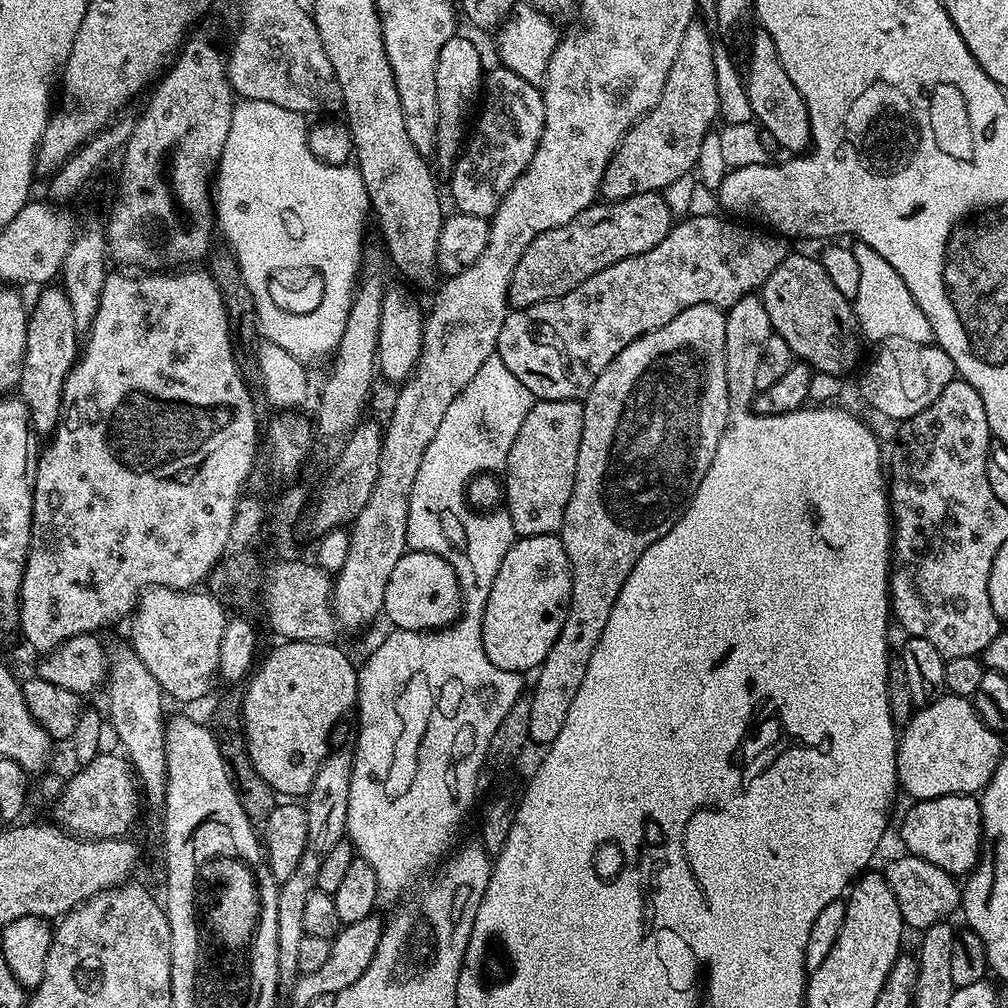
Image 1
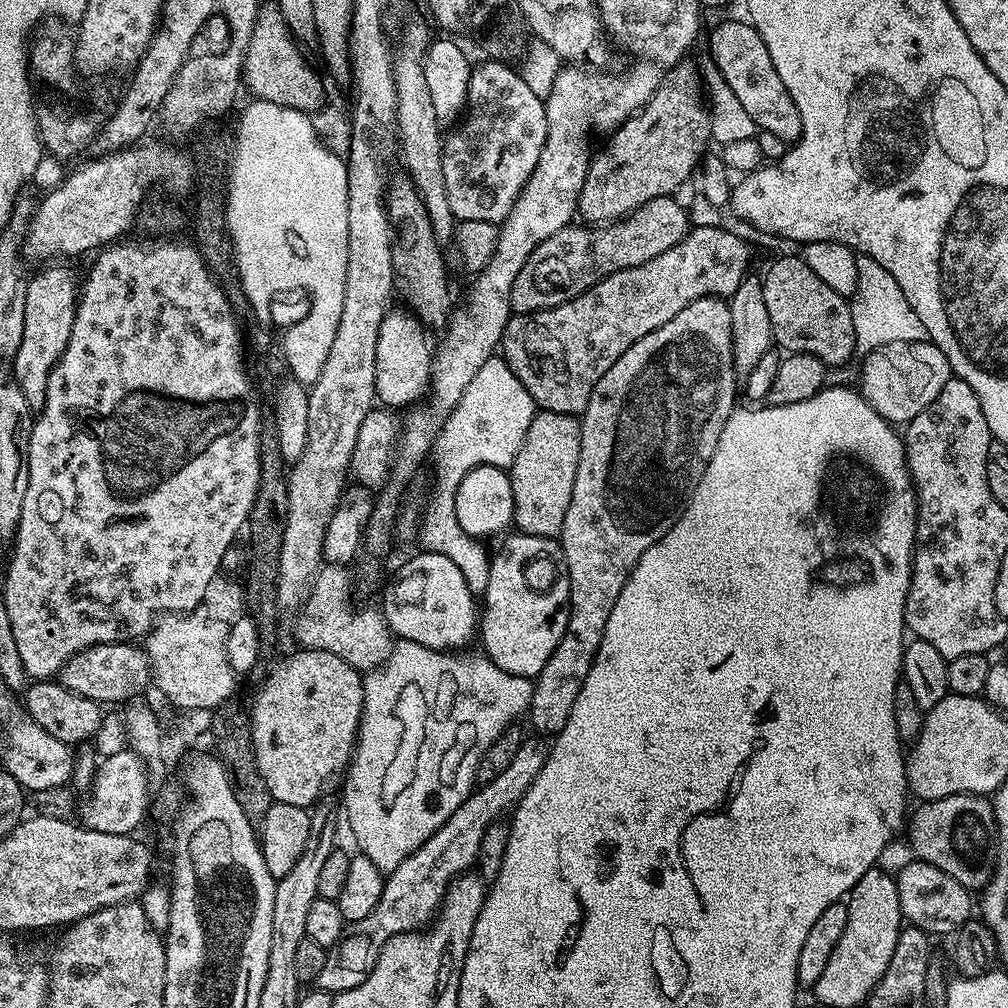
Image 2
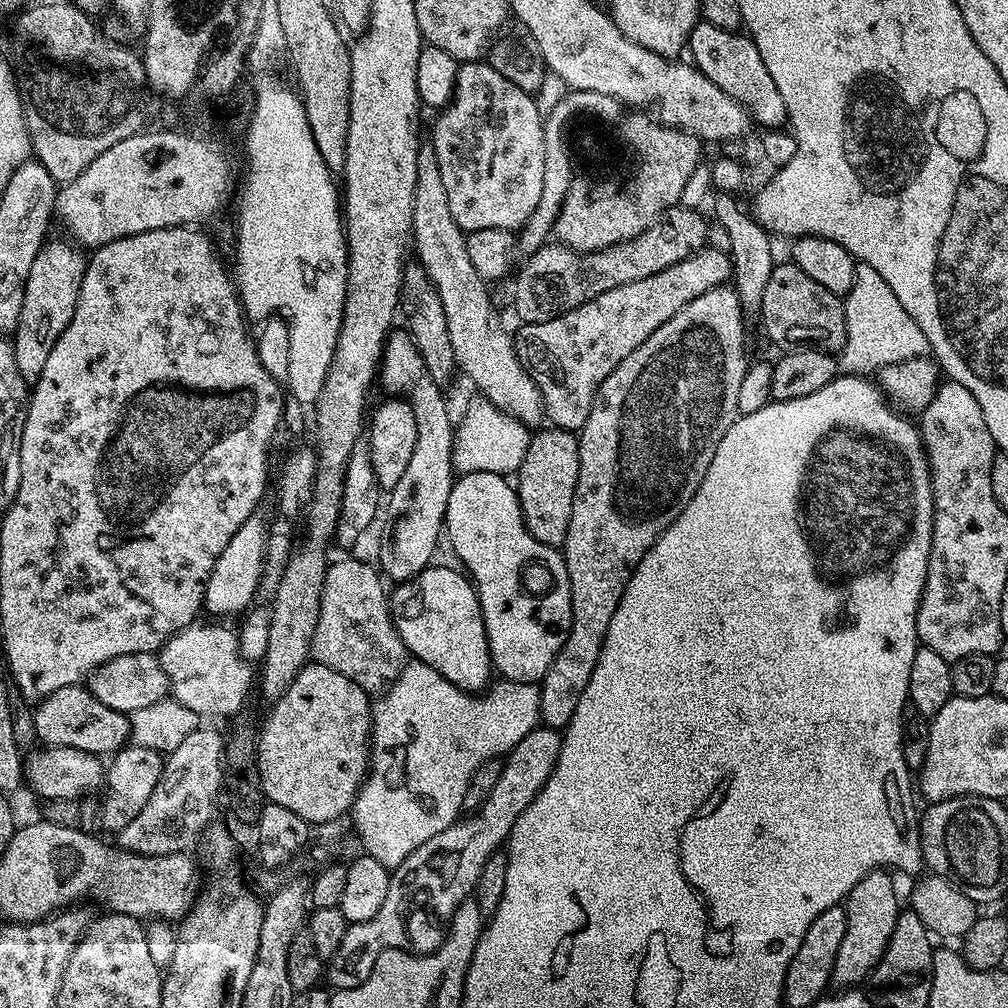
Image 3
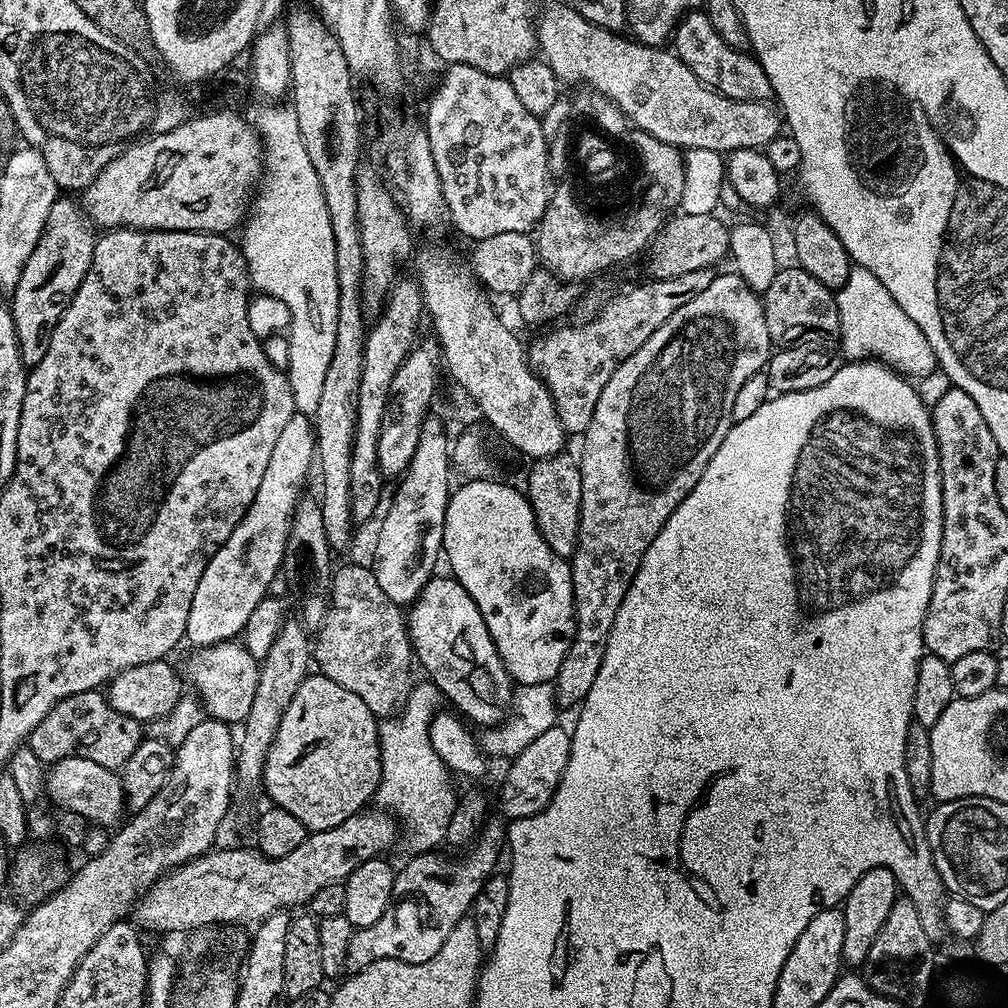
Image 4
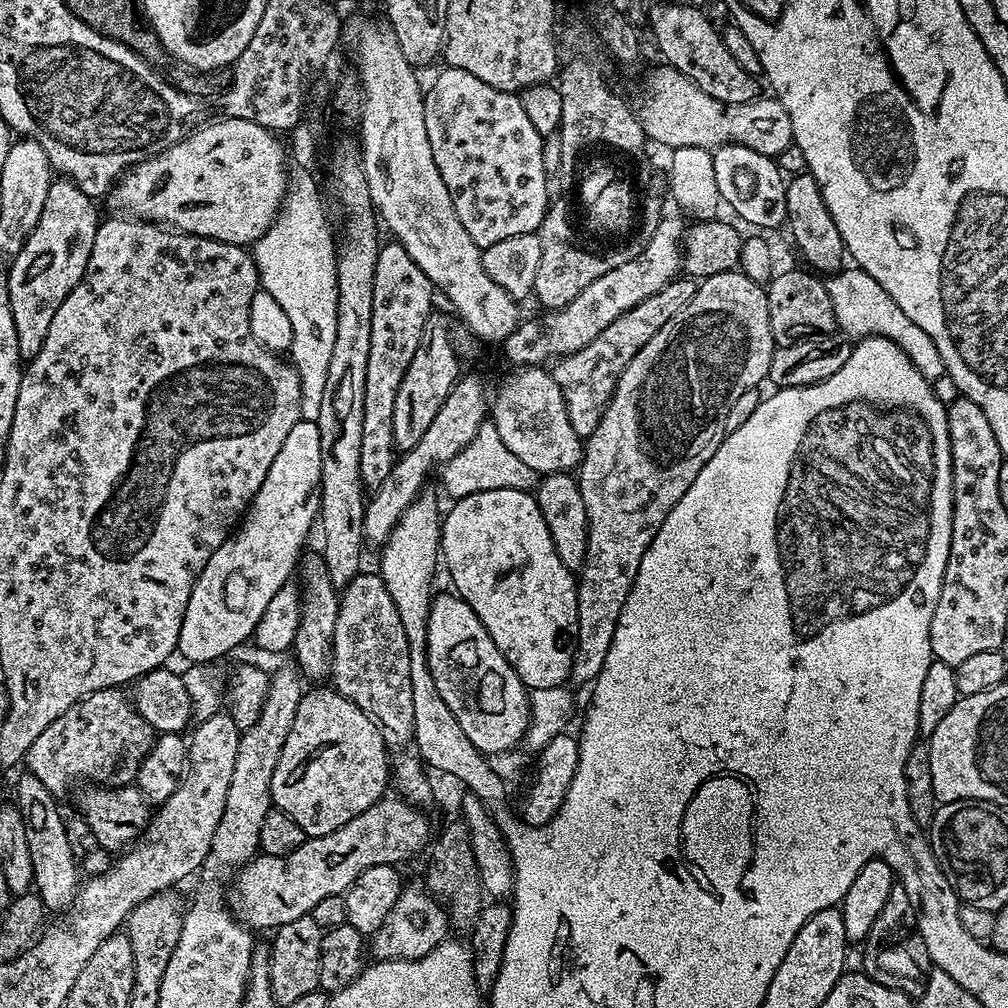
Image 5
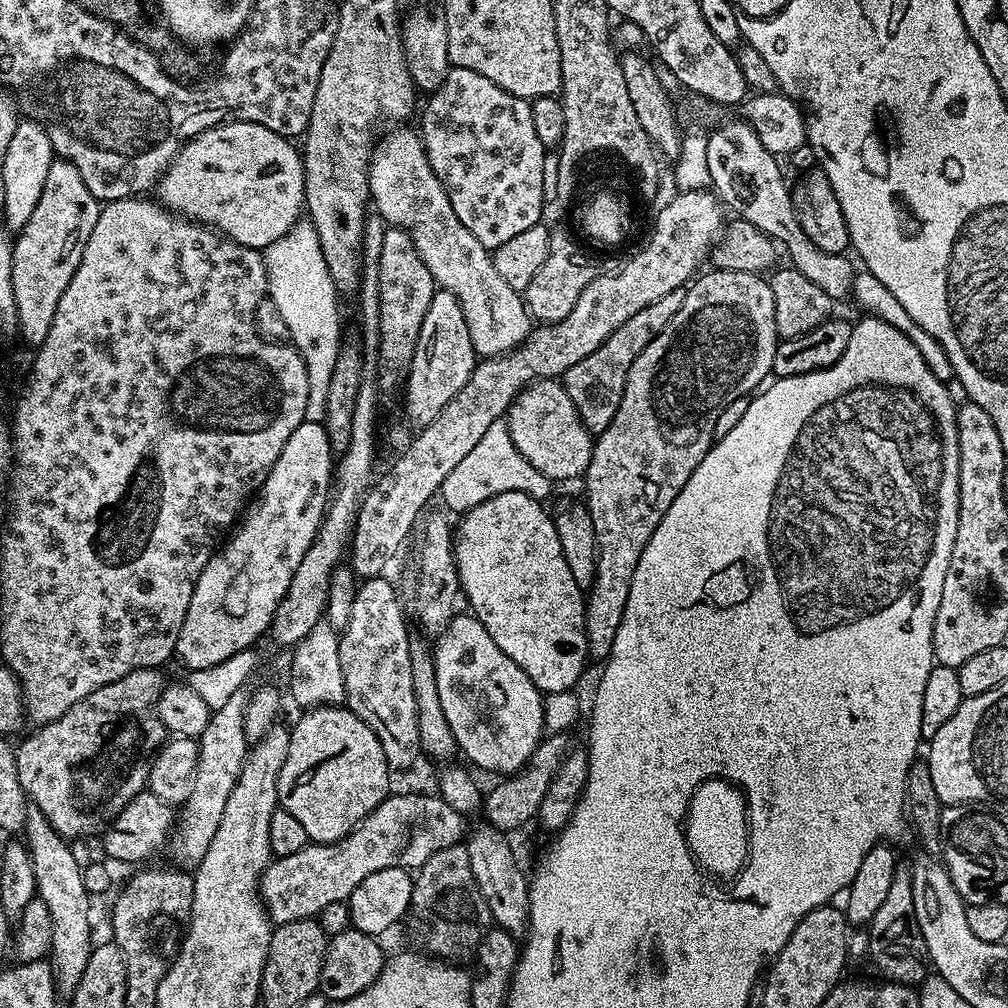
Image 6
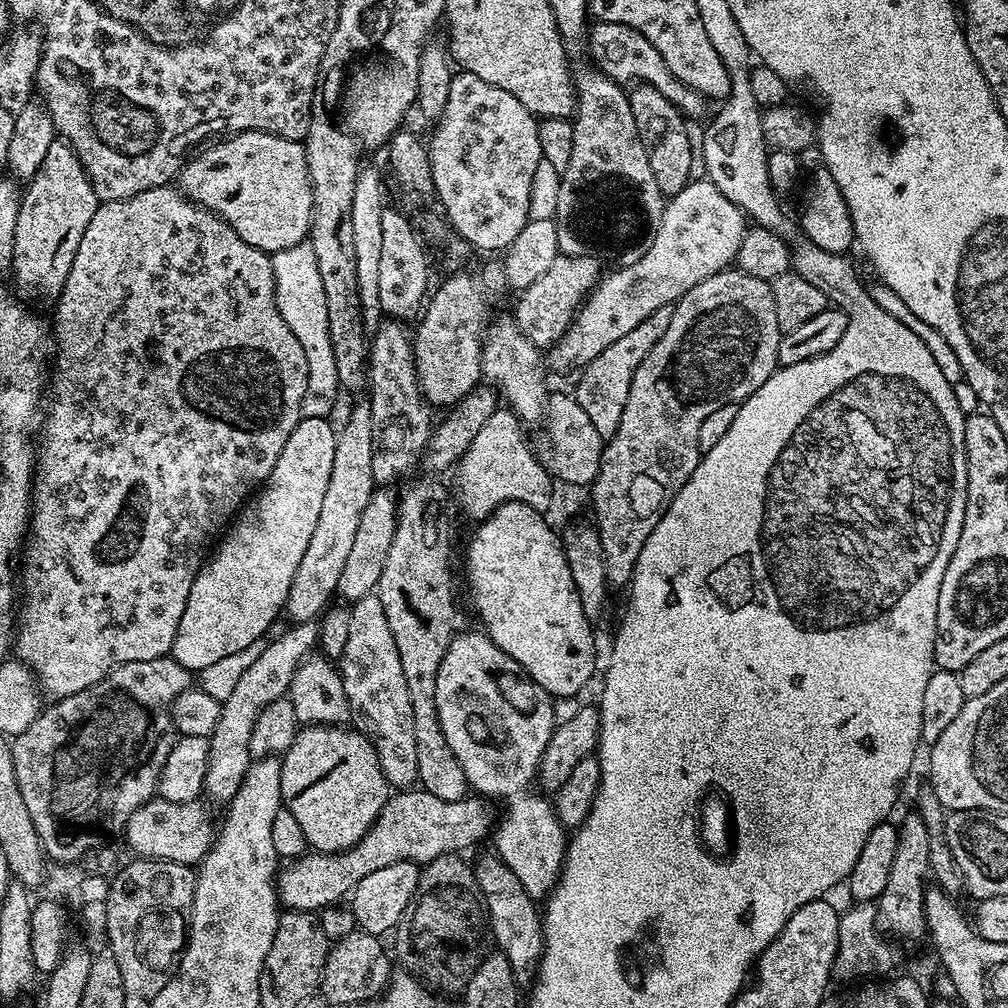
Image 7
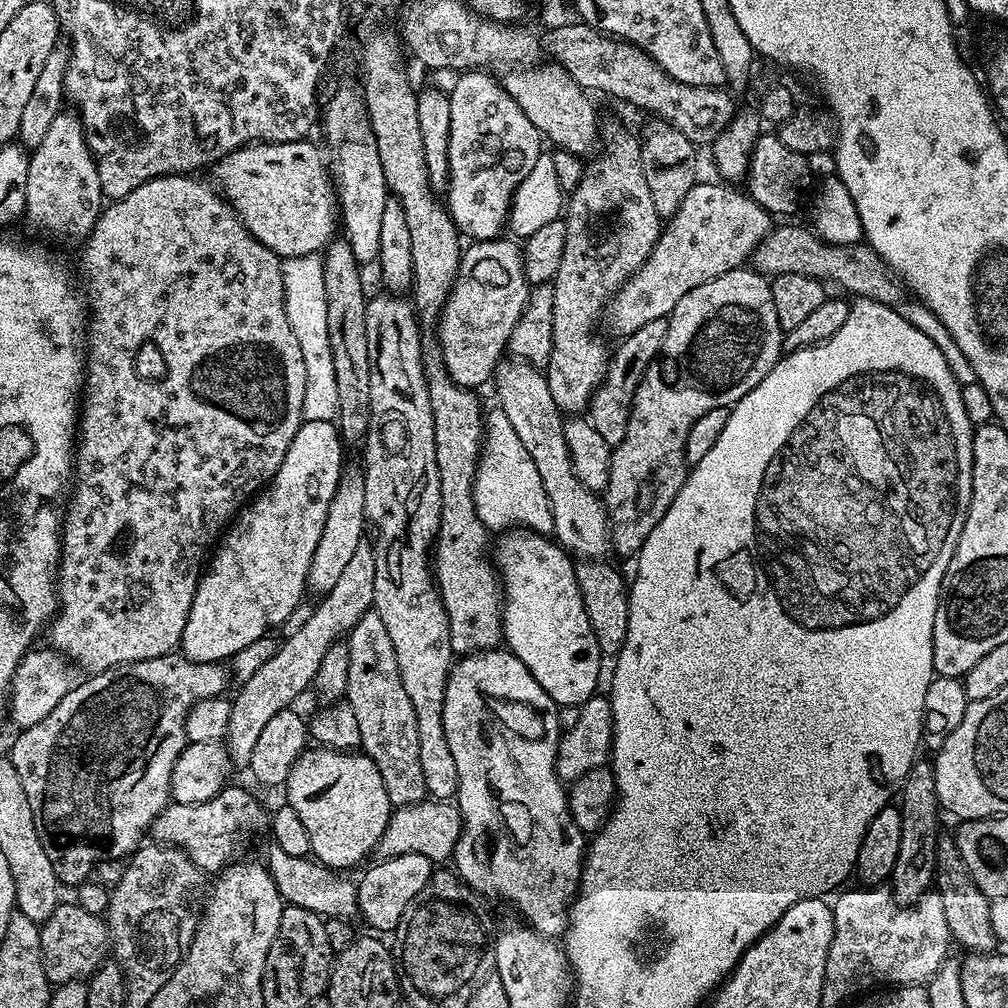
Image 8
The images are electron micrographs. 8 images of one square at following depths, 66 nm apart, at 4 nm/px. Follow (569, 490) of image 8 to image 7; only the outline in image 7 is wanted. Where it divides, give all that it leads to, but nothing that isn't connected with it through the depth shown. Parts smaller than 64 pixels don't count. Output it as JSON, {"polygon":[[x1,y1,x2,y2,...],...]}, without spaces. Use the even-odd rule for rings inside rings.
{"polygon":[[496,318,489,323,484,336,480,371,485,381,490,380,488,382,495,385,503,403,511,409,519,421,525,425,539,425,543,421,550,387,548,388,547,382,544,381,546,370,542,365,542,352,524,338,515,319,497,320]]}

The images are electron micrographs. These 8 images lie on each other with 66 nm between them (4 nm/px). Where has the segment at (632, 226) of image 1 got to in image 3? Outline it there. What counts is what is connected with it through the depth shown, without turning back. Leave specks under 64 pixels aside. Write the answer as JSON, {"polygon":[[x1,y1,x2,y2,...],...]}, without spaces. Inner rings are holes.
{"polygon":[[677,206,668,209,660,219,655,220,647,230,630,238,613,248,604,248,600,252,575,252,559,242,549,242,538,251,531,253,524,264,524,269,516,276,516,289,512,292,512,304,516,307,517,321,525,324,546,322,550,318,558,318,602,294,606,290,614,290,614,286,624,286,626,282,638,282,648,278,650,274,658,274,688,256,692,256,699,248,705,247,708,240,708,224,700,217,701,213,695,208]]}

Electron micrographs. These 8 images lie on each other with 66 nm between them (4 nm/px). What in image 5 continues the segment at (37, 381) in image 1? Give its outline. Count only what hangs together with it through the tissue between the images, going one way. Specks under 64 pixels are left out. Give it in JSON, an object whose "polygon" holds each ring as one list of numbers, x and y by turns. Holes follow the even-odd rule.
{"polygon":[[67,178,53,179,46,194,46,206,42,206,42,218,22,246,22,250,11,257,8,268,8,285,10,286,10,310,14,310,14,330,18,330,18,350,25,361,33,360,46,342,46,333,50,330,50,321,58,314,58,306,78,286,84,277,86,266,90,262,90,250,94,250,94,234,98,223,96,216,97,201,86,195,73,180]]}

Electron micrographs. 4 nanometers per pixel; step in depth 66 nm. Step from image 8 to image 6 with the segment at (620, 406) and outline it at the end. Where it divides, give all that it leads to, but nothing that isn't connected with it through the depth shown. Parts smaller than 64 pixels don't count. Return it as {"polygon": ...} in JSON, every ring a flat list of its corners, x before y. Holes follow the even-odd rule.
{"polygon":[[679,288,666,294,666,298,658,298,658,302,650,302,646,310,638,310,634,318,622,322,622,326,618,326,618,330,614,330,614,334,610,334,610,338,606,338,606,342,594,350,594,354,586,354,582,362,564,372,564,389,566,394,570,394,570,402,574,402,588,432,599,434,610,426,610,422,614,422,614,414,618,414,618,406,622,402,622,390,626,390,630,366,634,366,634,358,638,358,638,354,642,354,642,350,646,350,646,346,650,346,650,342,654,342,662,330,666,330,670,318,678,314,685,295,685,289]]}

